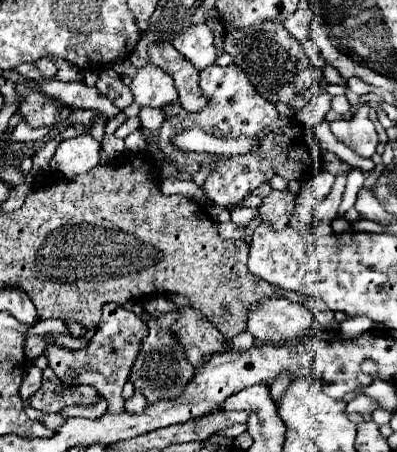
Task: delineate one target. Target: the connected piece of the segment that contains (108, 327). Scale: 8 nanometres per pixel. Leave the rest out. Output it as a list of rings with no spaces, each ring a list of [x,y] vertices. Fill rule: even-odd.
[[[105,303],[103,319],[97,325],[97,333],[91,337],[85,349],[67,349],[55,343],[47,343],[43,355],[47,357],[49,367],[55,371],[61,383],[93,385],[99,391],[99,395],[107,401],[107,413],[121,413],[125,403],[121,397],[121,391],[129,377],[129,367],[133,365],[137,347],[141,339],[145,337],[145,331],[147,331],[145,323],[133,311],[127,311],[117,303]],[[69,373],[77,373],[77,375],[71,377]]]

